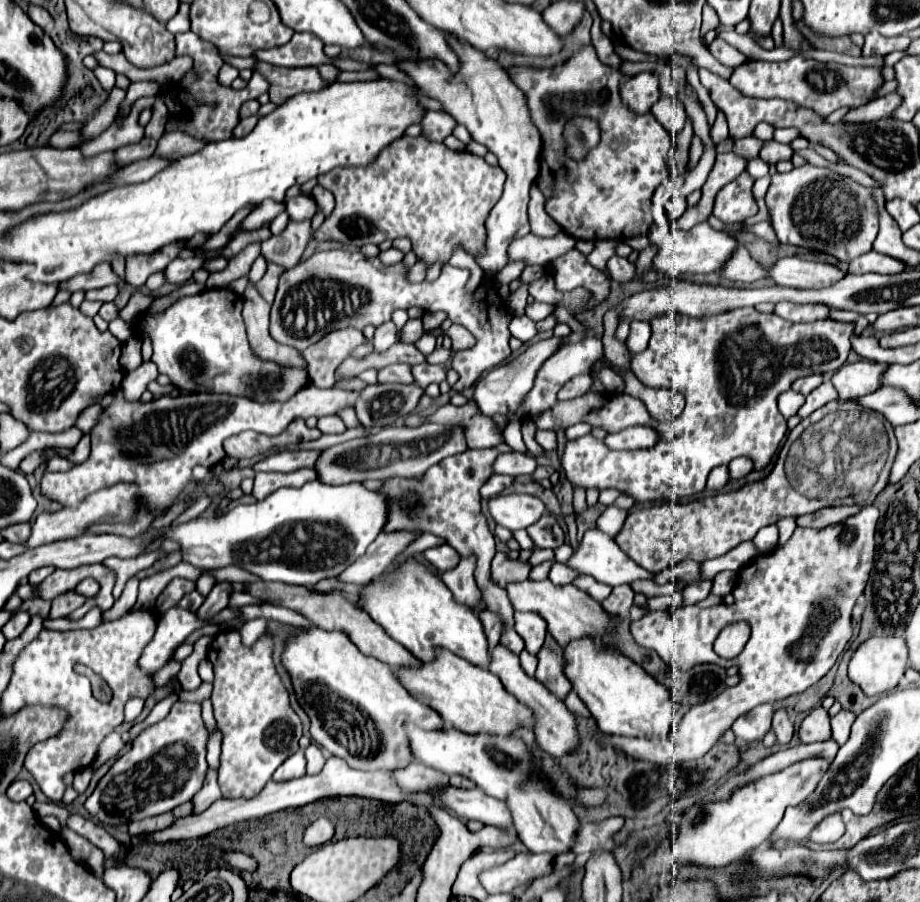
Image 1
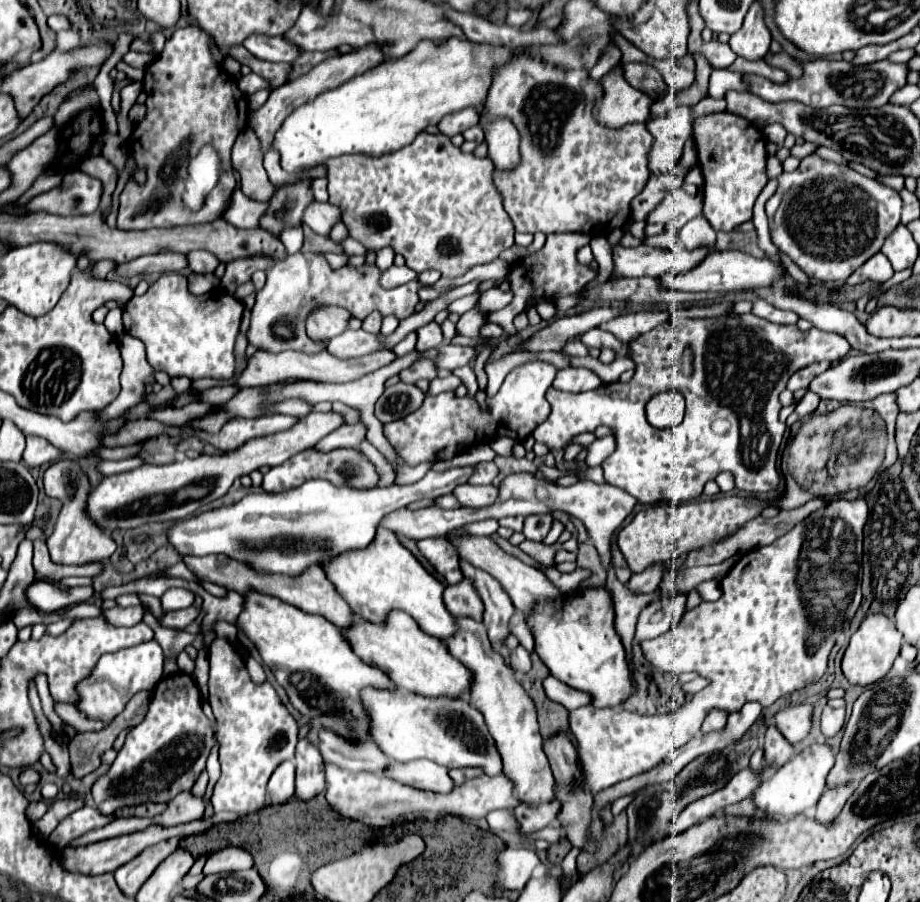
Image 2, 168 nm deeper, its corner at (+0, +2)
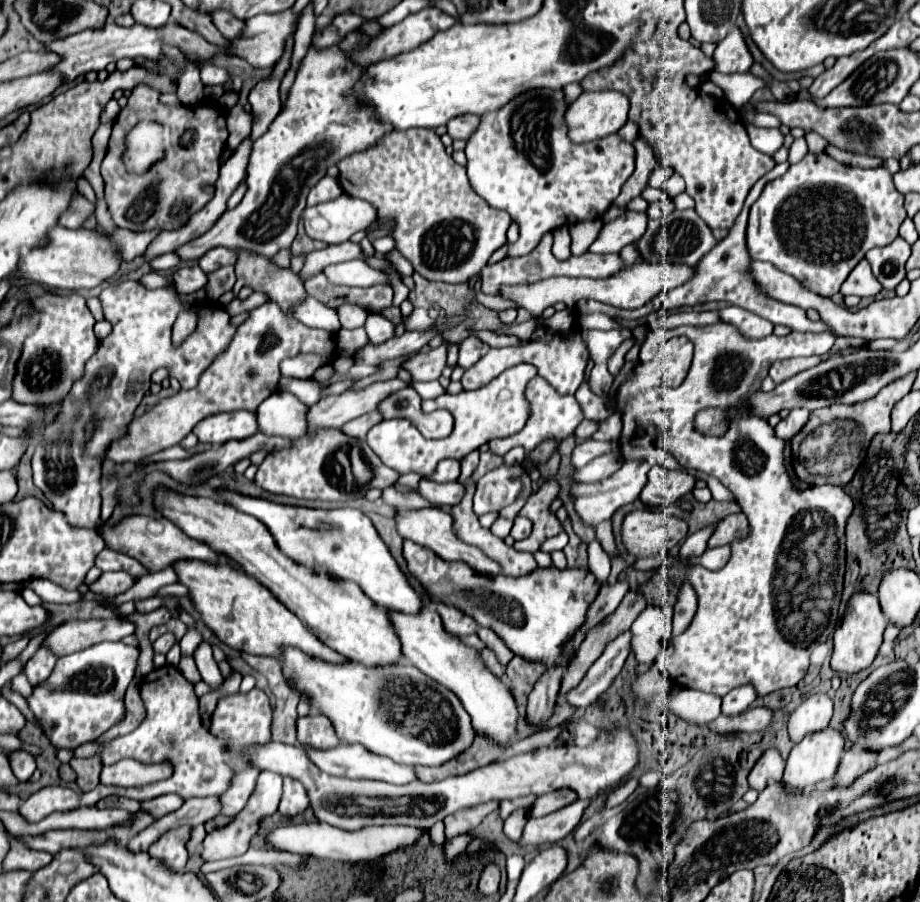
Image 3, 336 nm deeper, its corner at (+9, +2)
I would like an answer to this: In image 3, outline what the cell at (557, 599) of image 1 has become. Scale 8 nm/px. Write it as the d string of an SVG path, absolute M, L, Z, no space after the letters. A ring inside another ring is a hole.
M432 506L432 508L420 508L420 510L404 510L404 512L396 512L394 520L396 520L396 530L398 530L398 534L402 538L412 540L412 542L416 542L420 546L426 546L426 548L434 550L444 560L462 560L462 562L468 562L468 566L474 568L480 574L490 574L490 576L502 574L500 566L494 560L490 560L486 554L482 554L482 550L478 550L476 546L464 544L454 534L454 530L452 530L452 518L442 508Z

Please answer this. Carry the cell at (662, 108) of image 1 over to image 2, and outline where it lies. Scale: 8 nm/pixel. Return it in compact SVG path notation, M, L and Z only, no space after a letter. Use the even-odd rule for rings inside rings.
M675 106L671 108L665 116L657 116L647 120L647 130L653 134L655 144L651 150L651 172L669 172L675 168L675 164L681 158L683 152L683 144L687 140L687 136L691 134L691 112L687 106Z

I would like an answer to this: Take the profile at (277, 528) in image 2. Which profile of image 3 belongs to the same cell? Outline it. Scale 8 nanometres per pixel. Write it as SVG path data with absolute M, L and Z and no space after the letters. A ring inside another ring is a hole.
M442 460L436 468L436 472L432 474L432 480L436 482L456 482L460 476L460 462L458 460Z

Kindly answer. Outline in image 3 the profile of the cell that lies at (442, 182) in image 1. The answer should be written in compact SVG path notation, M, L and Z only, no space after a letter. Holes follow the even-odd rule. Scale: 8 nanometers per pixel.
M410 128L410 130L394 132L394 134L386 136L386 138L382 138L382 140L378 142L378 146L374 146L374 148L370 148L370 150L366 150L366 152L358 152L358 154L352 154L352 156L344 158L342 162L338 162L338 168L340 168L340 184L342 184L344 192L350 194L350 196L368 200L368 202L378 210L378 224L374 224L368 232L376 230L382 222L394 218L394 220L396 220L396 228L394 228L392 236L394 236L394 240L396 240L396 248L412 262L414 270L420 272L420 274L422 274L424 278L428 278L428 280L438 280L438 282L466 282L466 280L470 280L472 276L480 274L480 270L488 264L490 256L492 256L498 248L502 248L502 246L508 242L508 240L506 240L506 230L508 230L508 226L510 226L510 222L512 222L510 214L506 214L504 210L494 210L492 206L488 206L486 200L482 200L482 198L478 198L478 194L474 194L474 190L472 190L472 186L470 186L470 182L468 182L468 178L466 178L466 168L460 166L460 164L456 164L456 162L452 160L452 156L446 154L444 144L440 142L440 136L438 136L434 130L430 130L430 128Z

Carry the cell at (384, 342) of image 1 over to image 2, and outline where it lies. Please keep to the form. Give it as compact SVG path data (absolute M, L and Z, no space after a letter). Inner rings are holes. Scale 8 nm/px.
M371 312L371 314L363 320L363 330L373 332L373 334L379 334L379 330L381 330L381 322L383 322L383 316L381 316L379 312Z

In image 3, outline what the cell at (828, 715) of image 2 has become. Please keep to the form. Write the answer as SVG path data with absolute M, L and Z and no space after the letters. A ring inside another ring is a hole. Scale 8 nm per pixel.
M818 692L808 696L788 718L788 734L794 744L798 744L808 732L818 732L828 726L832 718L832 700L828 694Z

